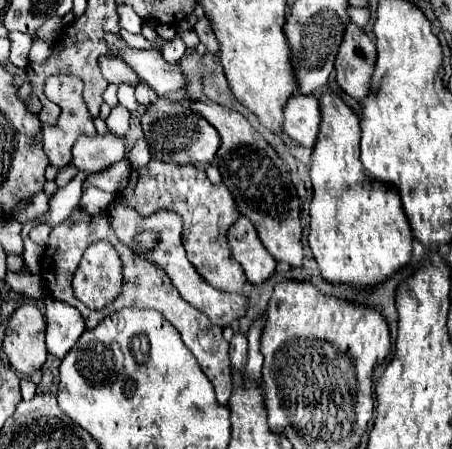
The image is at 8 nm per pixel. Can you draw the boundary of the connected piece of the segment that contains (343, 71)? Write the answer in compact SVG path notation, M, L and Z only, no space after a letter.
M353 21L347 23L343 43L335 57L337 85L357 101L367 95L371 69L375 67L375 43Z

